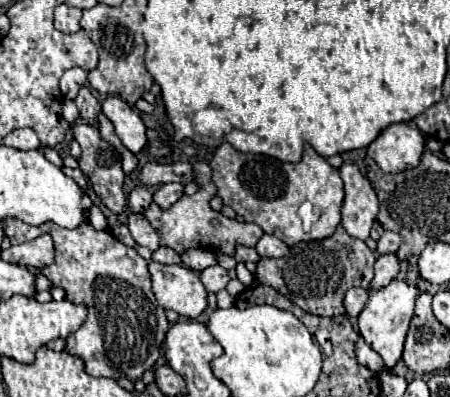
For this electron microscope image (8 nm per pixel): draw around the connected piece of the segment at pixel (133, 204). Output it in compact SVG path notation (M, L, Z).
M137 186L129 194L128 208L132 212L144 212L152 201L152 193L145 186Z

